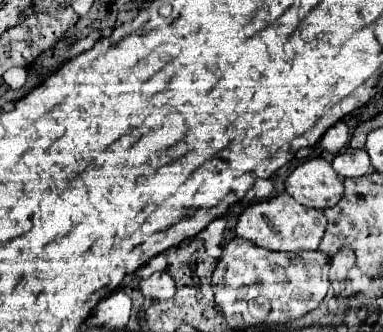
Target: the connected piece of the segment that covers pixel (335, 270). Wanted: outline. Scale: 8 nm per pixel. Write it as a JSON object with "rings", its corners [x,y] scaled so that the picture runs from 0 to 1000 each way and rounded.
{"rings":[[[890,744],[864,780],[864,846],[901,846],[906,816],[927,798],[927,762],[916,744]]]}

